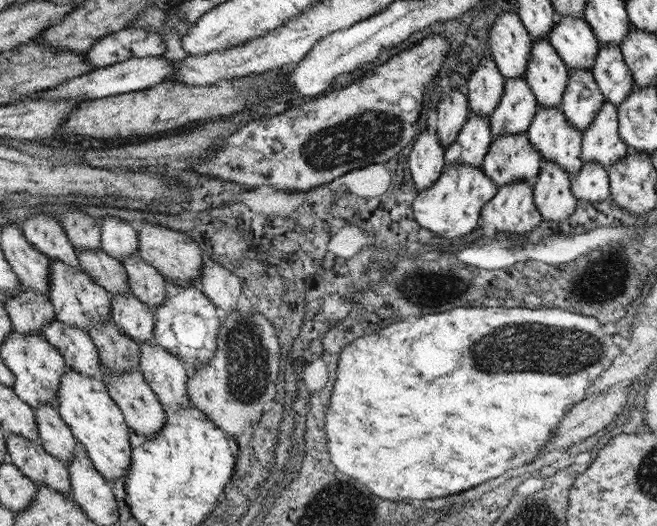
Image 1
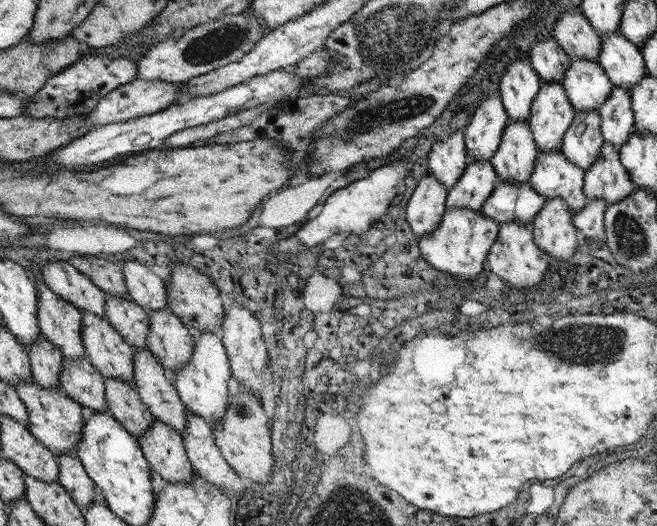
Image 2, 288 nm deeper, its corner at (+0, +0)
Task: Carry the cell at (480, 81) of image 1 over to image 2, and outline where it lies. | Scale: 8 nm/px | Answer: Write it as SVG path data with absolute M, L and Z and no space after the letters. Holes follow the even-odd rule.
M493 94L475 108L471 122L465 132L465 146L467 146L467 162L469 160L491 160L499 150L503 130L509 124L509 116L505 112L503 100L499 94Z

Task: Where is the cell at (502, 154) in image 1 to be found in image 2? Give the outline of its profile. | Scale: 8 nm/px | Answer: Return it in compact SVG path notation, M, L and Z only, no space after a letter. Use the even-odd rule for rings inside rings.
M495 182L495 190L487 198L481 212L495 220L495 224L521 222L531 226L545 204L545 196L537 194L529 182Z

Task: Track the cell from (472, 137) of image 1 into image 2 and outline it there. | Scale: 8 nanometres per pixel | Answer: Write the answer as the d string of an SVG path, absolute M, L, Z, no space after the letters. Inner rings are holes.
M469 160L463 176L453 190L447 192L447 208L481 210L495 190L497 172L487 160Z

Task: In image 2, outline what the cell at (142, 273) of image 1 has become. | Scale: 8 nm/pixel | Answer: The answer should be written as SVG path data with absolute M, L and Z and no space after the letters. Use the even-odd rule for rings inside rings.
M151 310L149 314L149 336L147 350L159 360L163 372L173 378L181 366L185 366L193 356L193 338L187 332L187 326L169 310Z

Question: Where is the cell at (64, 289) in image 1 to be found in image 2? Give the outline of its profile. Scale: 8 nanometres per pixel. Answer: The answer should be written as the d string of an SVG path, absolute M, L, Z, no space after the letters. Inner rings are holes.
M83 310L81 334L85 358L101 378L115 378L123 384L133 384L135 348L129 346L105 318Z

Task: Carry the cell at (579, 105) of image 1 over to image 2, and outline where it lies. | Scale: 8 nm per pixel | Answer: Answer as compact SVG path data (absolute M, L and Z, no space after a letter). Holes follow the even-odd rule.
M581 110L575 114L573 124L567 128L567 134L563 136L561 154L579 166L583 172L591 168L591 164L597 160L603 146L601 136L601 116L597 110Z

